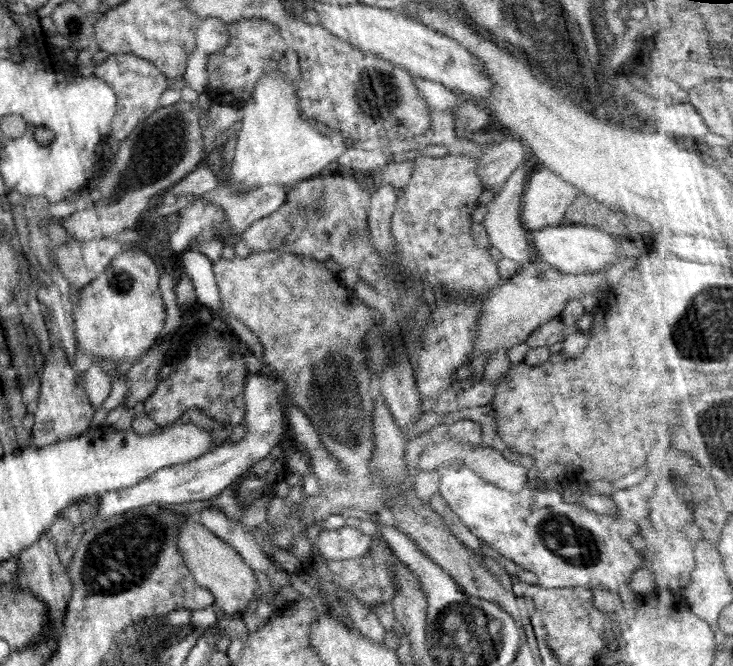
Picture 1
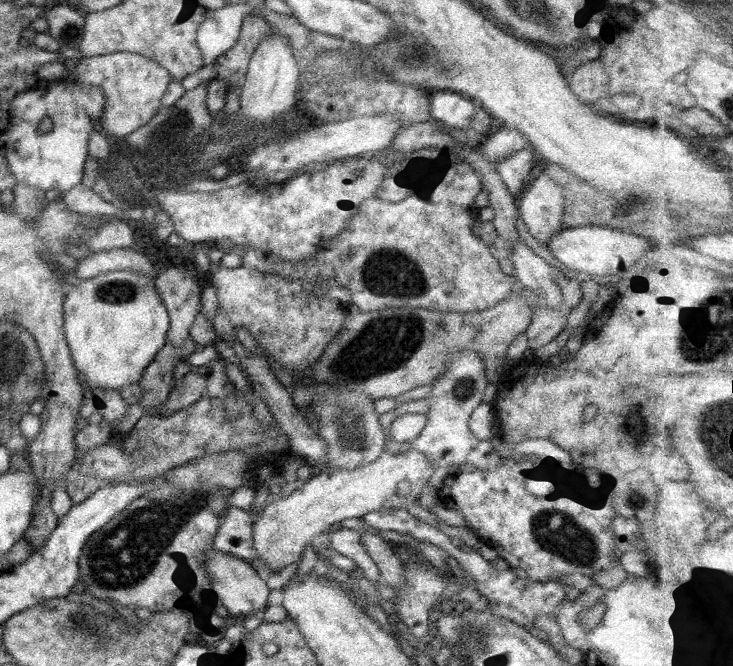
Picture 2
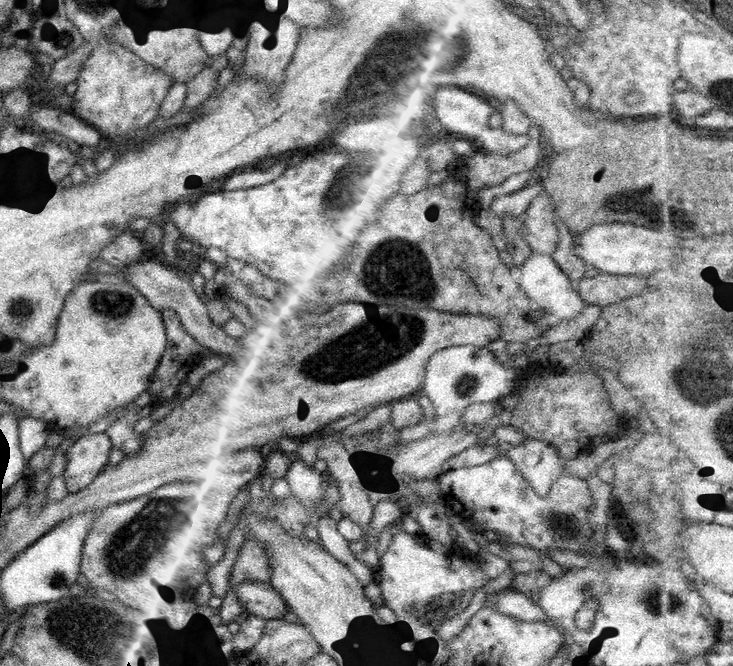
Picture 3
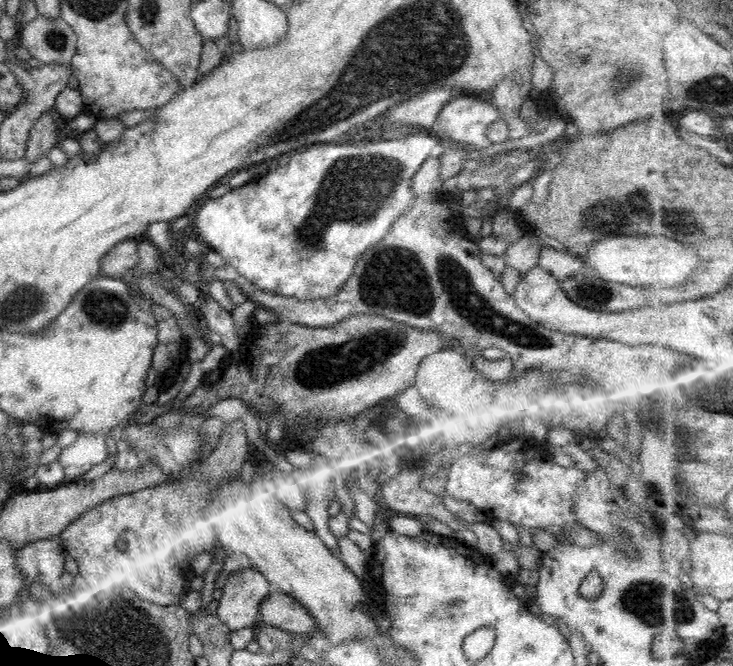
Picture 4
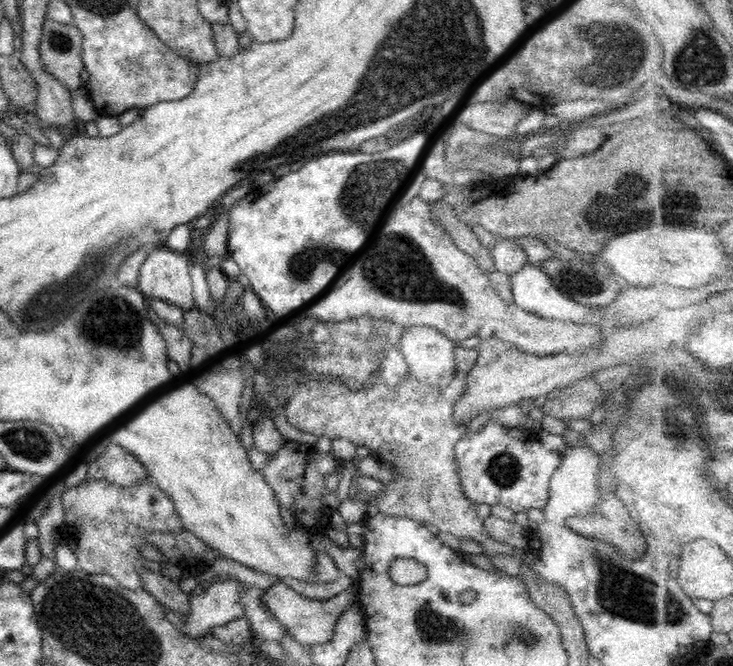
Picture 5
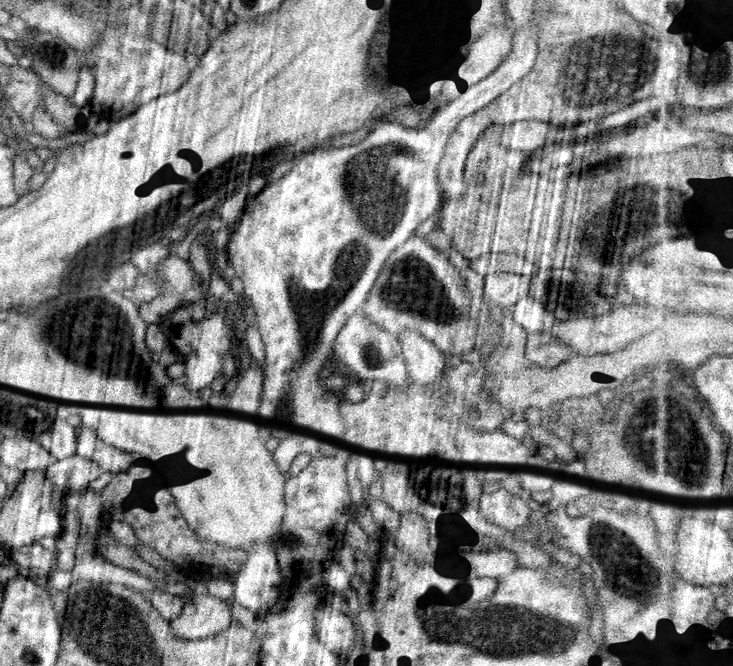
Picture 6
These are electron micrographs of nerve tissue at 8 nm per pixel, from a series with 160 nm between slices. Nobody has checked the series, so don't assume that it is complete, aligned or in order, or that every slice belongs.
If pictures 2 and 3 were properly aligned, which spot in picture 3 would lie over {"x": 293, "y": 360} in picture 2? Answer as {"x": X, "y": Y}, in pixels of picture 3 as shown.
{"x": 295, "y": 355}

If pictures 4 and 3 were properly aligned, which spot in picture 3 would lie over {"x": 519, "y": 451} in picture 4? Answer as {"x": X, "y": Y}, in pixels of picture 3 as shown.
{"x": 515, "y": 448}

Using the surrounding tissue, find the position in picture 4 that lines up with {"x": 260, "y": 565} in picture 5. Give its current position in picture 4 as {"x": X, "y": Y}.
{"x": 275, "y": 572}

